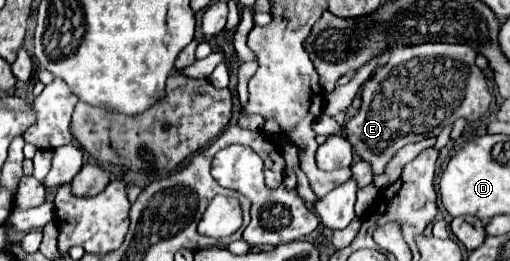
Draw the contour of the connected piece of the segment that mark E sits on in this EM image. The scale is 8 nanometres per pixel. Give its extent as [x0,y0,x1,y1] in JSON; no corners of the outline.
[344,43,492,175]

